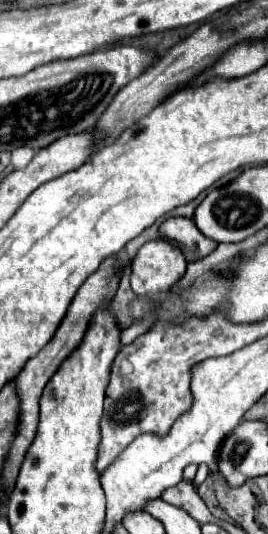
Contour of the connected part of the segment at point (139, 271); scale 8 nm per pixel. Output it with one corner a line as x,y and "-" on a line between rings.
158,238
146,242
132,260
130,286
134,294
156,298
176,284
186,272
186,258
172,242

